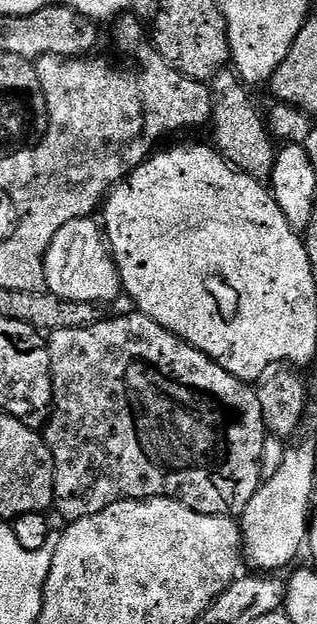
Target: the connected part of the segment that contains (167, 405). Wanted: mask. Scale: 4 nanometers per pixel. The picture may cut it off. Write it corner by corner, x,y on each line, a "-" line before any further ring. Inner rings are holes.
141,314
110,318
87,328
56,330
49,333
48,343
50,371
54,373
54,406
44,435
54,455
56,512
66,522
83,520
100,514
100,510
108,510
108,506
121,500
165,498
174,490
172,482
190,482
190,508
200,514
220,516
224,504
212,484
208,484
212,474
198,470
198,466
194,470
192,462
192,458
208,458
212,434
204,434
208,442
202,446
196,432
198,422
188,420
190,416
174,416
178,410
174,406
180,400
178,394
190,394
190,388
176,384
176,378
212,378
220,372
218,361

